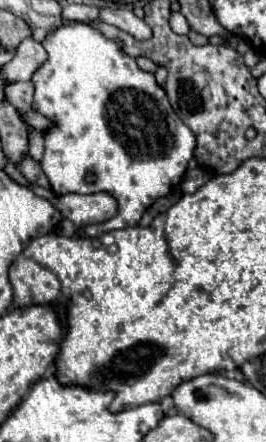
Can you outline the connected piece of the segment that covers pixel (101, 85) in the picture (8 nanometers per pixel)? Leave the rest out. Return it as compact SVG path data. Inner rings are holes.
M73 22L53 30L43 42L49 58L33 72L33 110L47 116L53 126L45 130L45 154L41 158L41 168L49 178L51 188L57 194L89 194L107 192L117 200L117 214L101 224L85 226L89 238L101 236L111 230L137 226L143 212L161 196L169 194L179 186L181 176L187 170L193 150L197 146L191 128L173 110L167 92L157 84L155 74L145 72L137 66L135 58L127 56L119 46L105 38L95 26ZM87 174L95 176L95 182L87 182Z

